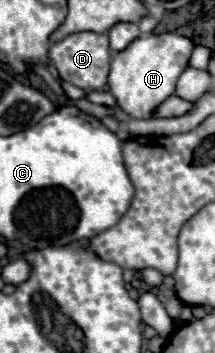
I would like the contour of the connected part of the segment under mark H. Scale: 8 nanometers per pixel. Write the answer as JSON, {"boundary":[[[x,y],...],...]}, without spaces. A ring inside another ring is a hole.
{"boundary":[[[150,33],[134,39],[126,49],[114,51],[110,57],[108,85],[118,107],[136,119],[148,119],[152,111],[170,95],[174,95],[178,75],[188,67],[192,41],[174,33]]]}

